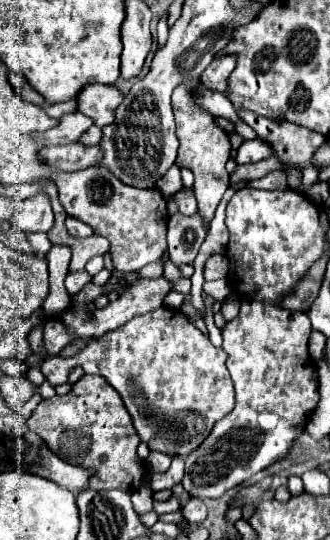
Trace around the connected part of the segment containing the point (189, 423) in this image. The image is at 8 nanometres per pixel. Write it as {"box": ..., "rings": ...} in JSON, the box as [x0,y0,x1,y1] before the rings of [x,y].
{"box":[40,305,234,457],"rings":[[[166,305],[146,313],[136,315],[118,329],[108,331],[106,335],[88,341],[74,357],[52,357],[44,359],[40,371],[44,373],[50,385],[60,385],[68,381],[72,367],[92,367],[94,375],[102,375],[122,397],[134,429],[140,435],[140,441],[148,445],[150,451],[166,453],[168,457],[188,457],[212,431],[214,423],[234,409],[234,387],[226,371],[226,353],[220,347],[214,347],[206,335],[180,311]]]}

